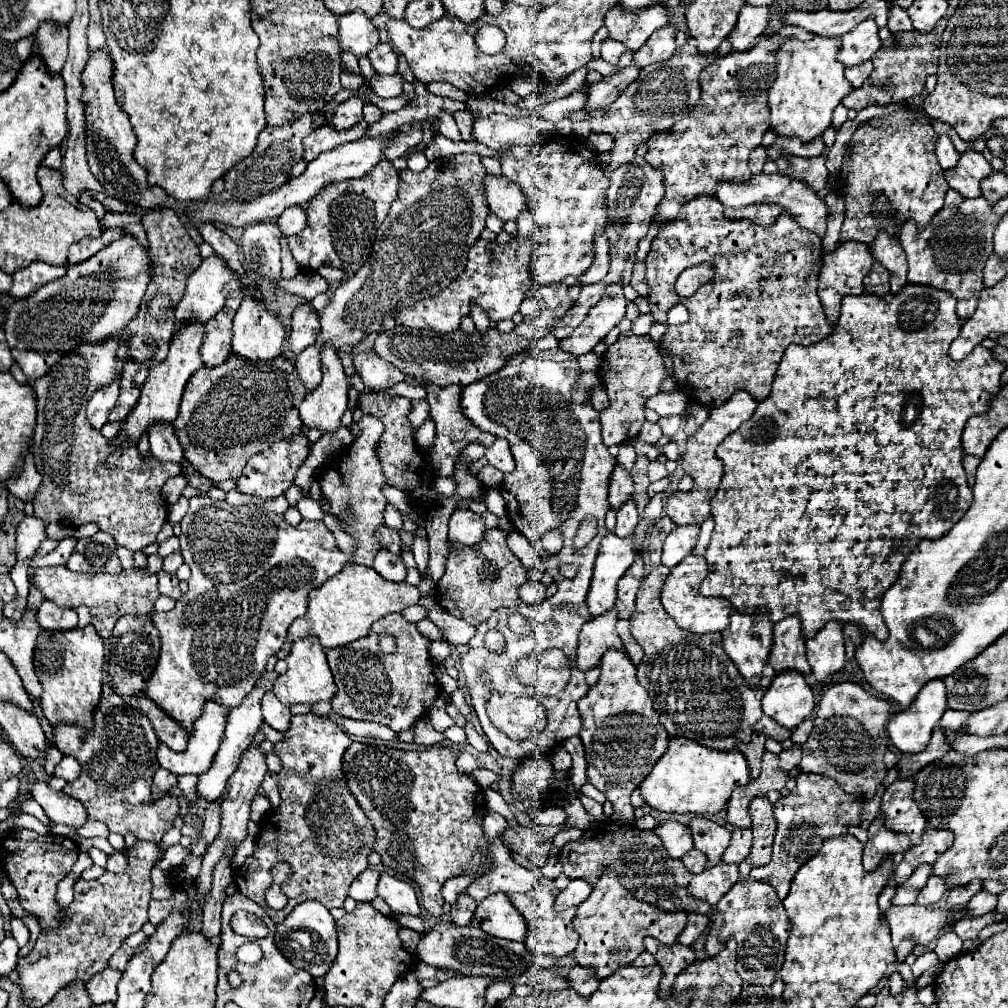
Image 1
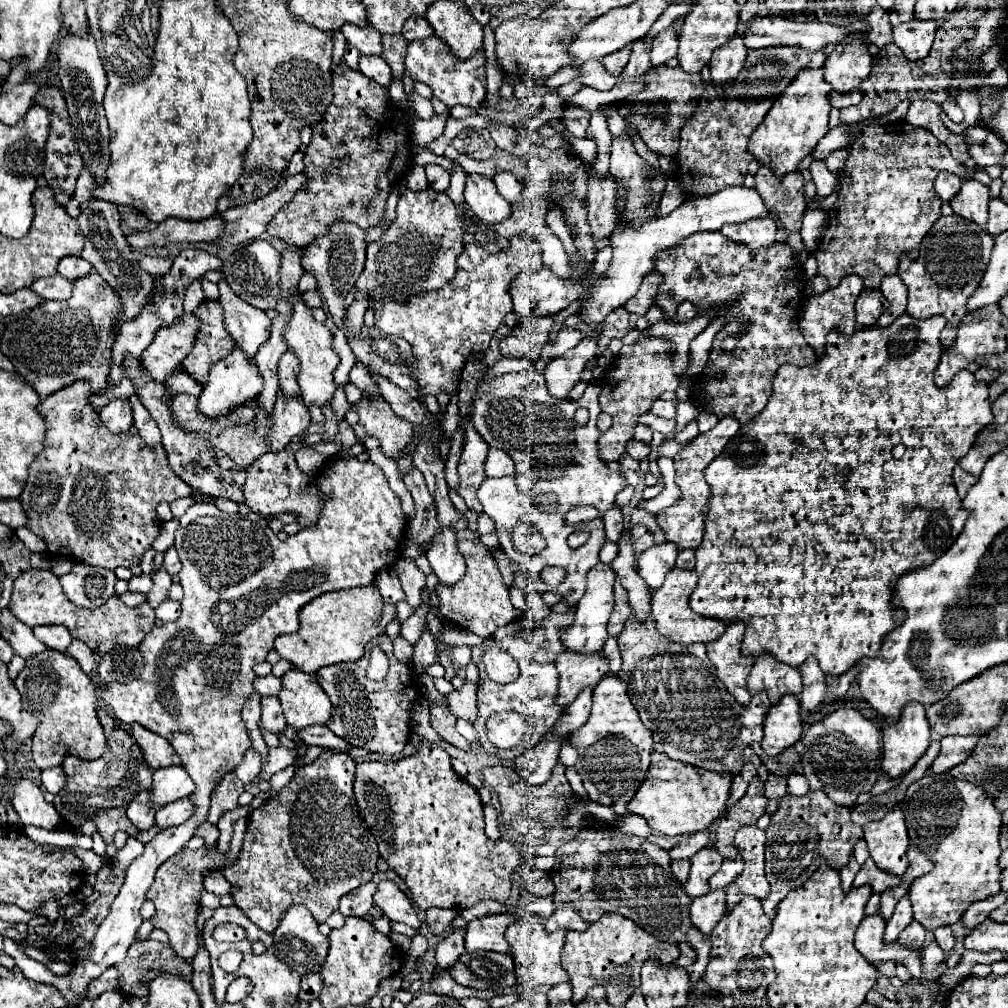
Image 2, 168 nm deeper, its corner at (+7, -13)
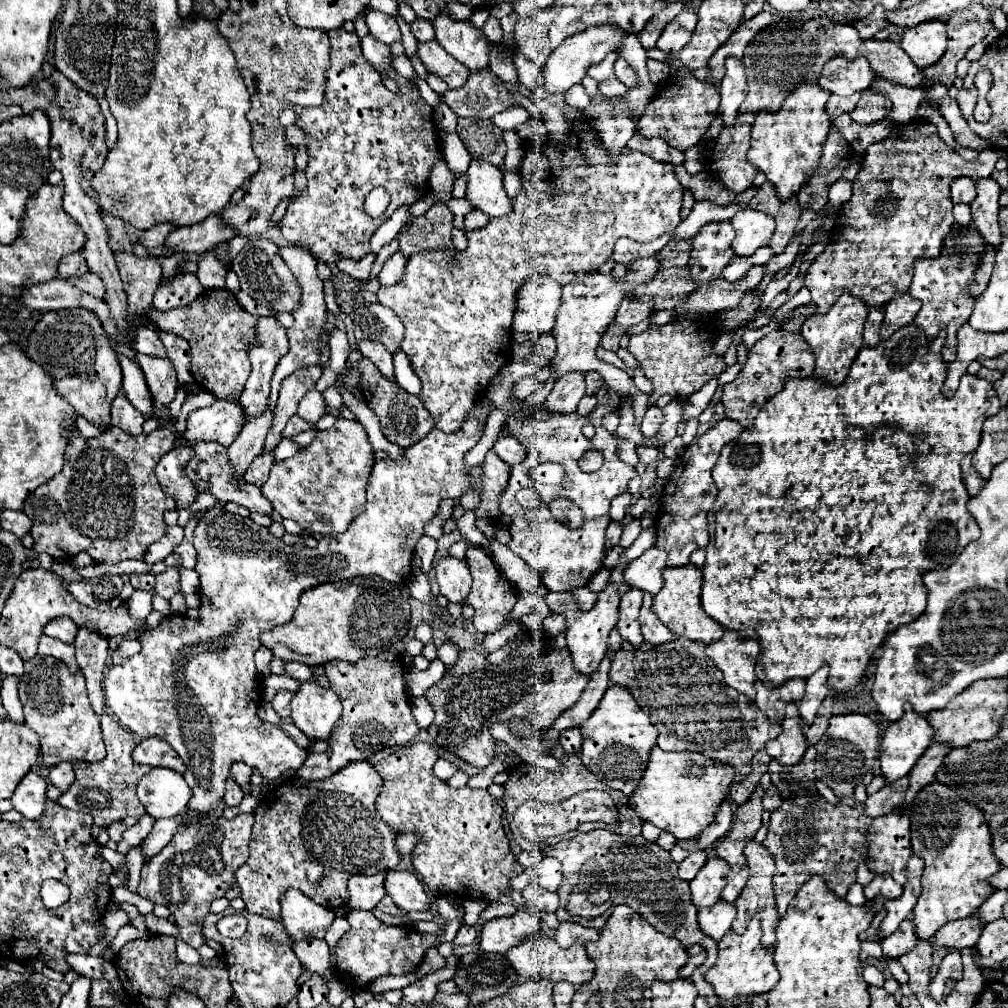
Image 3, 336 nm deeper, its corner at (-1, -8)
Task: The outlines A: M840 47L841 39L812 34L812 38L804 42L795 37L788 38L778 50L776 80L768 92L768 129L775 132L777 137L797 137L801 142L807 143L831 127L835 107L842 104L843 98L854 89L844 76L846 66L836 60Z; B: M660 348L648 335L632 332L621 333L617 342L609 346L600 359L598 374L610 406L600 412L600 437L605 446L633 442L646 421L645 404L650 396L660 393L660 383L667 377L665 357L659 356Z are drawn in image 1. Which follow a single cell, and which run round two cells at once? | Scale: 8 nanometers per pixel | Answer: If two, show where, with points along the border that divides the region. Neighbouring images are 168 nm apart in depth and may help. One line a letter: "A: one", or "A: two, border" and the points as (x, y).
A: one
B: one

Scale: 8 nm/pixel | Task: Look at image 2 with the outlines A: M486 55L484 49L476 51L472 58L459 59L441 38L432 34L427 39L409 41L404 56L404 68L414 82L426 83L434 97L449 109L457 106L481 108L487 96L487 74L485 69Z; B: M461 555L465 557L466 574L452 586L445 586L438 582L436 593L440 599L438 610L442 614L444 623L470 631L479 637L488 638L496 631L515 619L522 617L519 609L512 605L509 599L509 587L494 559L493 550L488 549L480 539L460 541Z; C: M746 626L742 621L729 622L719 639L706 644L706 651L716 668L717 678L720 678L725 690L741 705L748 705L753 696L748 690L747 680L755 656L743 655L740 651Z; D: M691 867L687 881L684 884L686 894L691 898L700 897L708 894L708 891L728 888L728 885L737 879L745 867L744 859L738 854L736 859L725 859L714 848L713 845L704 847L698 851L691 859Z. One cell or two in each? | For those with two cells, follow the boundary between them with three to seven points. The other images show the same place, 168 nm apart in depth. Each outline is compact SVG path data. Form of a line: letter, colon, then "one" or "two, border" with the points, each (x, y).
A: one
B: one
C: one
D: two, border (724, 858), (719, 868), (708, 880), (710, 890)

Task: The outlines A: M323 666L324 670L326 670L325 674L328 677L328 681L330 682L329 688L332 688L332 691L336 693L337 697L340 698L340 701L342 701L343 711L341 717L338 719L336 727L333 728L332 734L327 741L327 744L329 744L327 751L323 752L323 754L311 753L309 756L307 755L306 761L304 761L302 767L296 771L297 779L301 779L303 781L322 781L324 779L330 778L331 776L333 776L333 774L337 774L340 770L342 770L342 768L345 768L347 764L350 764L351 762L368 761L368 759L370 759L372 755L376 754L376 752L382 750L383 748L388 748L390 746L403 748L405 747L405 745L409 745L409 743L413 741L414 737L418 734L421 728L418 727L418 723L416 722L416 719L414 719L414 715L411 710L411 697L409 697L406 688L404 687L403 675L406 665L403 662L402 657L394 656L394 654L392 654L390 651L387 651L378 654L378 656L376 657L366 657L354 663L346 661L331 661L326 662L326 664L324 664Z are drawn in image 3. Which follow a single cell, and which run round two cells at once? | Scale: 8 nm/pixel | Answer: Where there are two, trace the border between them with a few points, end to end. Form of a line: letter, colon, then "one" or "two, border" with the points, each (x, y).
A: one

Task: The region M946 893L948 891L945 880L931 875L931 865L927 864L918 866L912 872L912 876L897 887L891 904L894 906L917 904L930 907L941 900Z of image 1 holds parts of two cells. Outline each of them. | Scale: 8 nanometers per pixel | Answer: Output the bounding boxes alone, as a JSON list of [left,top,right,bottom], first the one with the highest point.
[[891,865,932,906],[916,876,948,907]]

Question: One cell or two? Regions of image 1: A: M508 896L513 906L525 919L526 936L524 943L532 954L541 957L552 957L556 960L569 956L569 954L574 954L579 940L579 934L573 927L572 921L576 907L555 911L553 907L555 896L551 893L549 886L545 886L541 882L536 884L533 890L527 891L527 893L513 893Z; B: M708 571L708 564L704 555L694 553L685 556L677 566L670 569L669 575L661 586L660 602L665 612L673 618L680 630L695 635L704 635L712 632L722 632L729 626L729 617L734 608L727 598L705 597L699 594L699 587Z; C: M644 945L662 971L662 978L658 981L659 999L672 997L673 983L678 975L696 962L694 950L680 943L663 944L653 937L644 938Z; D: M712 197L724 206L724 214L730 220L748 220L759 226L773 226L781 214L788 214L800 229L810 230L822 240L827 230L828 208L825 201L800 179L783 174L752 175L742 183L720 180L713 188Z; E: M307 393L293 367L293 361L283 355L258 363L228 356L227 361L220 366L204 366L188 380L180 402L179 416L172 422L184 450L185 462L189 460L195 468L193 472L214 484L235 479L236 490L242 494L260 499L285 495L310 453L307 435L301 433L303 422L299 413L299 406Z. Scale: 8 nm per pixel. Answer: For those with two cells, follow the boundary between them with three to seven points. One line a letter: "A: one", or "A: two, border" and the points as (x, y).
A: one
B: one
C: one
D: two, border (724, 209), (726, 207), (741, 208), (755, 203), (771, 203), (777, 204), (784, 212)
E: two, border (300, 433), (275, 440), (257, 452), (246, 463), (236, 479)

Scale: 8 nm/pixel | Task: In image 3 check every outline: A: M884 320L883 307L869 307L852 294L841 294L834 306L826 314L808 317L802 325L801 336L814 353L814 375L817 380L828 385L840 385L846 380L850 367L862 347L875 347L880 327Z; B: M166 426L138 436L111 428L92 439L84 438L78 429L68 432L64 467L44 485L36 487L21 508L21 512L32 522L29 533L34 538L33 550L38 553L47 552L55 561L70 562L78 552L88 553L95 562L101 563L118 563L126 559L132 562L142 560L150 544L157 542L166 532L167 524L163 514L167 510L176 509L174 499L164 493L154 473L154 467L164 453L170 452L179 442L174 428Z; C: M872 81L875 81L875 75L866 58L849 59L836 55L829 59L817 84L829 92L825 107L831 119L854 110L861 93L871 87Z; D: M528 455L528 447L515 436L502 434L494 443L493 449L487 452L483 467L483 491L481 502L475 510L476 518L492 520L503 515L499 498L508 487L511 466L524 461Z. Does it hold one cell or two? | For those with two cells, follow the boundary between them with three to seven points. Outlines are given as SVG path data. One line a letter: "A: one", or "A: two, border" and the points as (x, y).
A: two, border (869, 307), (862, 331), (863, 346)
B: one
C: two, border (860, 93), (855, 92), (847, 96), (840, 96), (834, 93), (830, 95)
D: two, border (493, 449), (502, 459), (510, 467)

